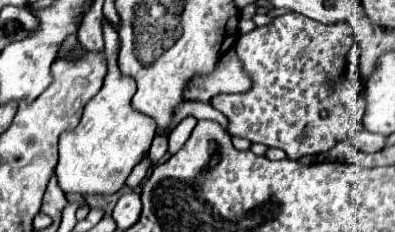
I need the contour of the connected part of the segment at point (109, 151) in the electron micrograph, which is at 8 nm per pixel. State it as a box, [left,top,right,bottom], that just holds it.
[56,16,156,196]

